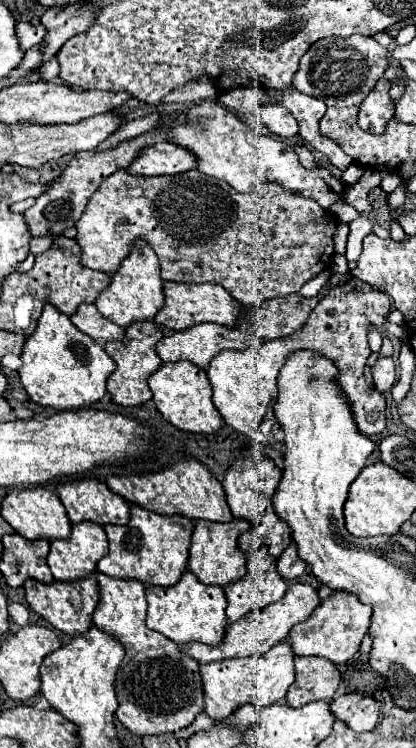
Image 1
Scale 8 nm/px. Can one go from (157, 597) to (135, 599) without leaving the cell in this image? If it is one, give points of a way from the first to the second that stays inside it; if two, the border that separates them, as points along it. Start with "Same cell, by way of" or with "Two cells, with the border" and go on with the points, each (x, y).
Two cells, with the border (146, 586), (146, 626), (150, 630), (165, 636), (165, 639), (172, 640), (172, 642), (184, 648)

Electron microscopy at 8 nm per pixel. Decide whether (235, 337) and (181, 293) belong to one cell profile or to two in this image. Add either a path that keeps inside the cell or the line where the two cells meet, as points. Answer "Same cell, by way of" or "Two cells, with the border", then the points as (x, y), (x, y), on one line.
Two cells, with the border (173, 332), (181, 332), (203, 323), (216, 323), (228, 328), (233, 327)

